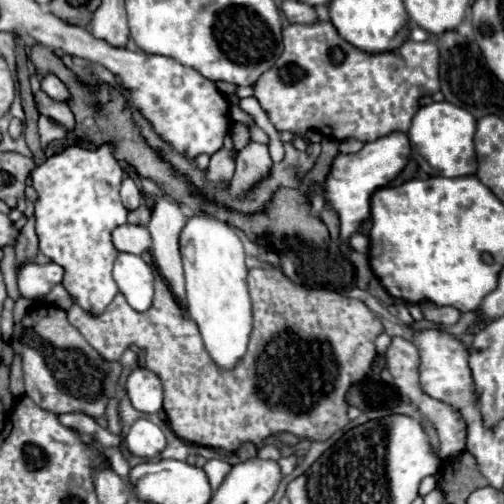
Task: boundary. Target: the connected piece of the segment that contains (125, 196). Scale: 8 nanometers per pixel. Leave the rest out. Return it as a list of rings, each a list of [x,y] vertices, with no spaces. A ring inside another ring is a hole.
[[[125,178],[123,180],[123,184],[121,184],[121,200],[123,200],[123,206],[127,210],[139,208],[139,204],[141,204],[141,192],[139,192],[137,184],[133,182],[133,178]]]

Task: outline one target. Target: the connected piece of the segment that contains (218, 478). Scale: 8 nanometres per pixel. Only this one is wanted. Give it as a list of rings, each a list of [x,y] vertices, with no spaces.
[[[213,458],[209,460],[205,466],[203,466],[205,474],[209,476],[209,482],[211,482],[211,488],[217,490],[223,482],[223,478],[231,472],[231,464],[225,462],[225,460],[219,460],[219,458]]]

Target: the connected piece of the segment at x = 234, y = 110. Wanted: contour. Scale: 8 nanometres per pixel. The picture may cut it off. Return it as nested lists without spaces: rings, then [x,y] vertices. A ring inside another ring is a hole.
[[[231,105],[229,109],[229,116],[232,121],[240,122],[245,125],[253,124],[252,118],[239,108],[238,105]]]

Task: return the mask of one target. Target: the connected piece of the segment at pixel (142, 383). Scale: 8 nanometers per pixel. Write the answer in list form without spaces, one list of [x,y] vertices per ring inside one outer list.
[[[139,366],[127,378],[127,396],[137,410],[155,414],[163,406],[163,384],[155,372]]]

